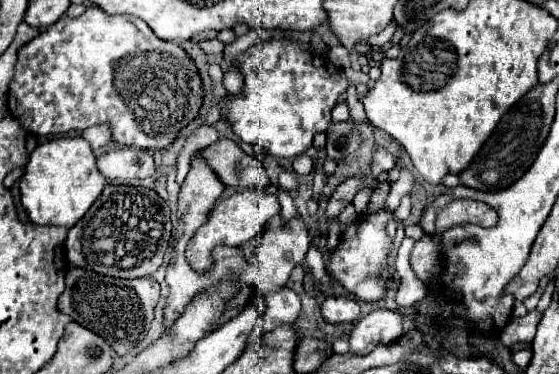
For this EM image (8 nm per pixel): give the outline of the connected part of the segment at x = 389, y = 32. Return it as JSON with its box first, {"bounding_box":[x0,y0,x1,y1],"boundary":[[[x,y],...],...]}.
{"bounding_box":[367,21,397,47],"boundary":[[[392,21],[384,30],[380,33],[370,37],[367,42],[370,42],[371,46],[379,46],[382,47],[387,44],[391,38],[393,37],[395,31],[397,29],[397,25],[394,21]]]}

